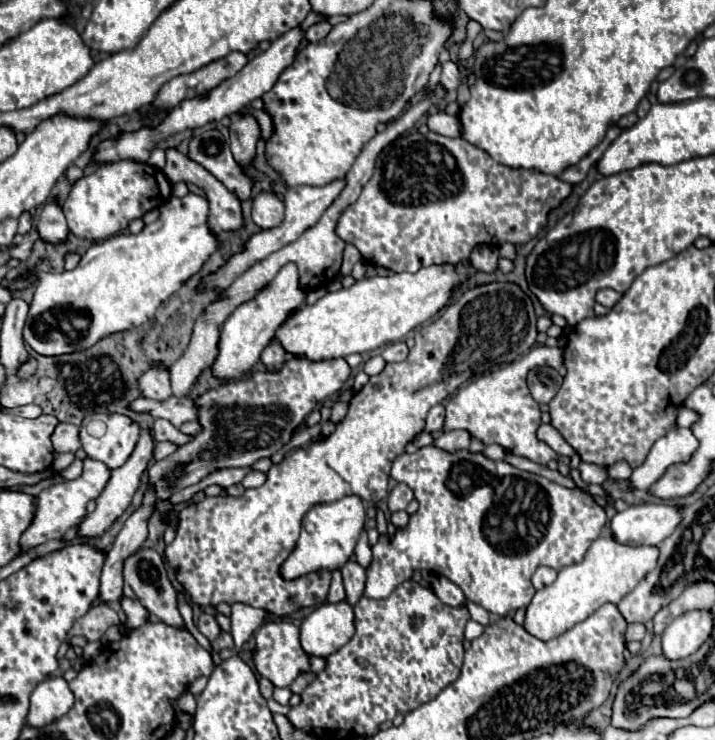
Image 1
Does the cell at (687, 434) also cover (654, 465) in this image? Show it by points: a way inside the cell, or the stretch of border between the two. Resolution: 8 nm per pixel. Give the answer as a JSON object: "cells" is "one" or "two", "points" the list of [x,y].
{"cells":"one","points":[[671,451]]}

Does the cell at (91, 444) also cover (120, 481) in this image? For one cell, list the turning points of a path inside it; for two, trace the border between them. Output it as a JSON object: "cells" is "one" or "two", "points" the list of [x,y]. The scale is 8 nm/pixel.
{"cells":"two","points":[[112,470],[117,469],[117,467],[121,467],[121,465],[124,465],[129,460],[131,453],[133,453],[133,451],[135,450],[142,428]]}

